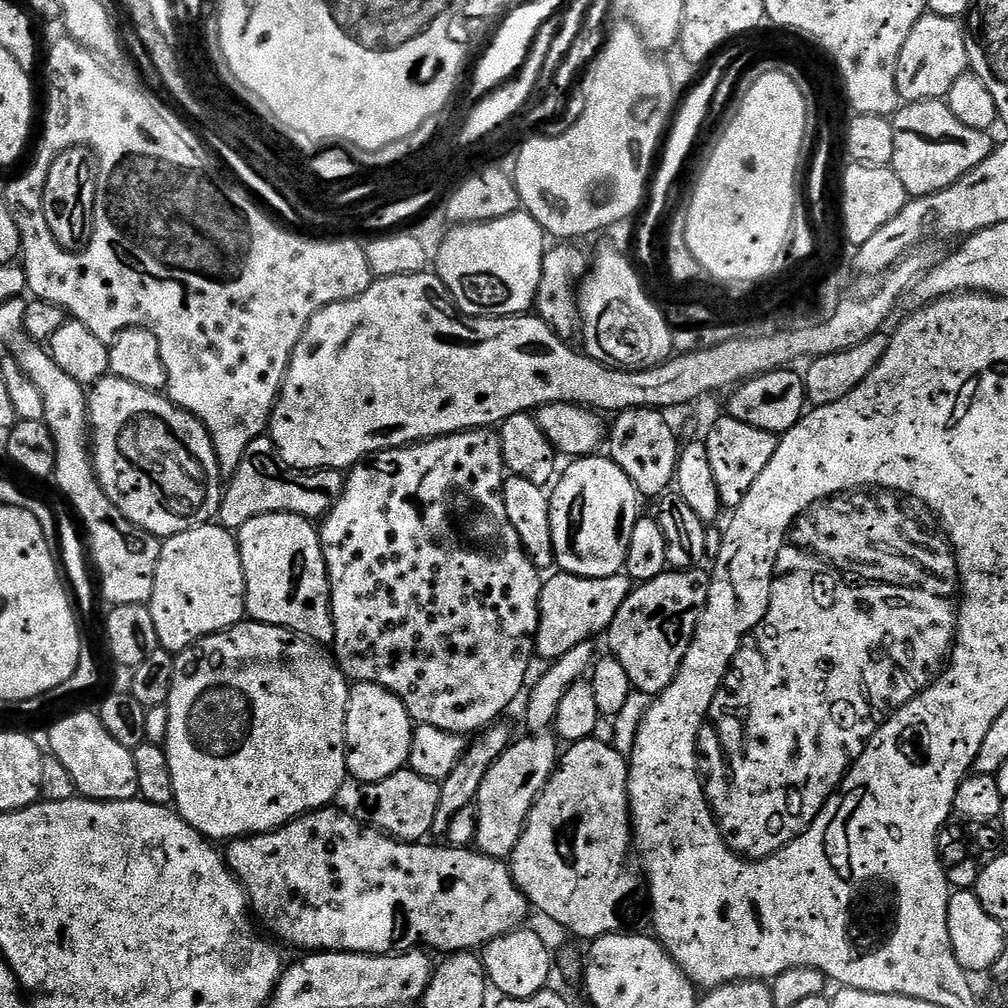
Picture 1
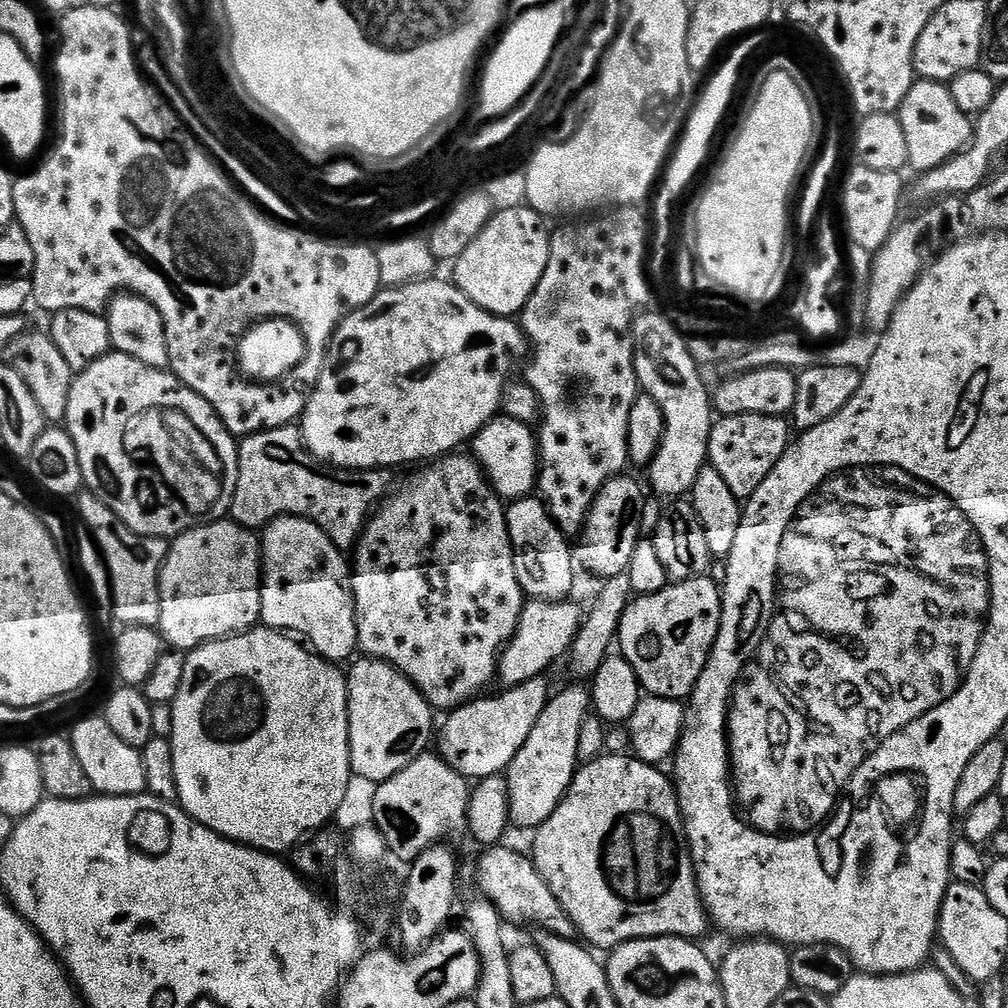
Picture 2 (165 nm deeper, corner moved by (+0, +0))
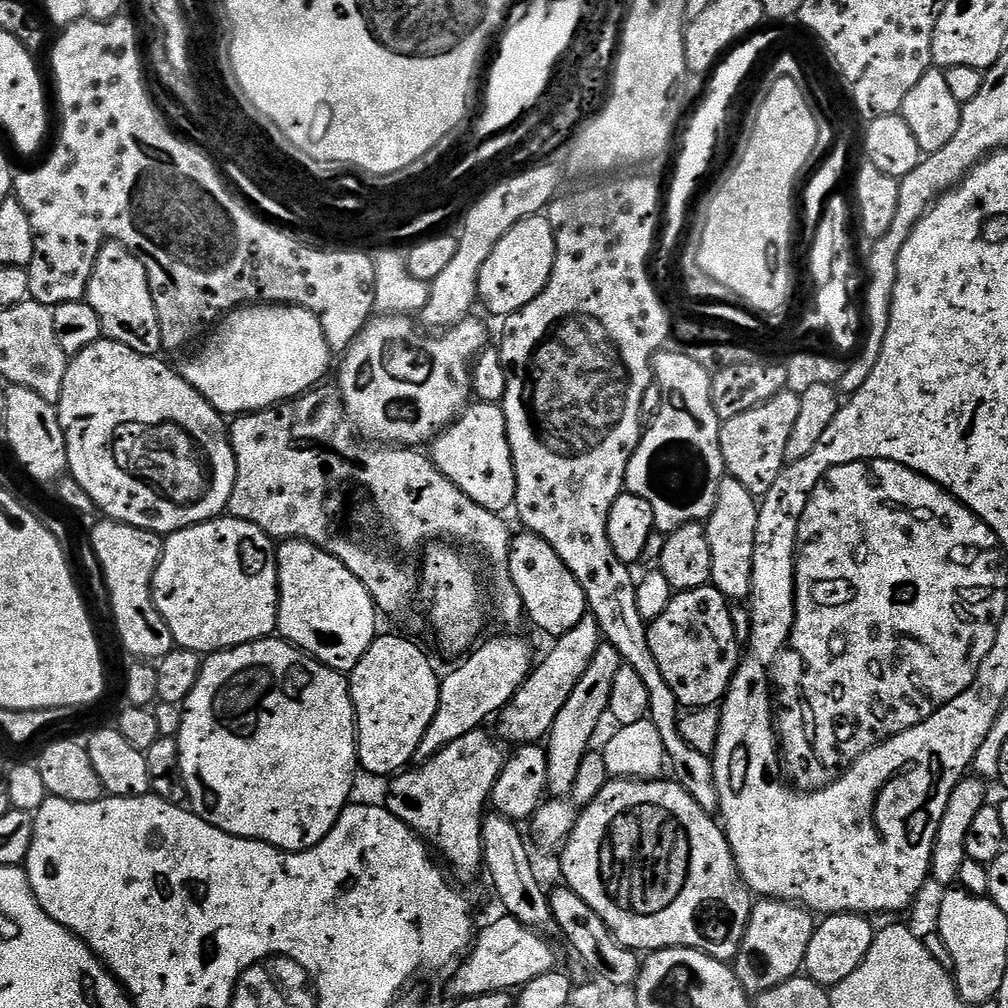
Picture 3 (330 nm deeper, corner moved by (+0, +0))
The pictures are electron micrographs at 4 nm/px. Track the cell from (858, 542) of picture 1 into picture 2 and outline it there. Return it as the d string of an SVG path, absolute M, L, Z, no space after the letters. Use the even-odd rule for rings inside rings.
M869 466L837 474L825 480L802 502L780 547L778 613L773 615L768 633L755 657L744 667L744 673L740 675L728 706L728 751L730 772L734 777L734 800L747 823L772 836L803 834L819 829L836 811L837 803L852 781L853 774L875 752L881 740L890 738L954 695L963 683L964 674L972 666L974 654L980 651L990 595L987 579L980 577L979 580L964 572L982 574L987 569L987 556L980 535L976 533L966 514L956 508L950 497L897 468Z

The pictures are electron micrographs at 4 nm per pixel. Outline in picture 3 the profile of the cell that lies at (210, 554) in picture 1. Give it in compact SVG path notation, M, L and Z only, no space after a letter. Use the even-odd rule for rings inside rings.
M231 514L168 533L152 579L152 601L170 626L173 645L211 654L269 639L277 631L280 605L276 550L273 537Z

